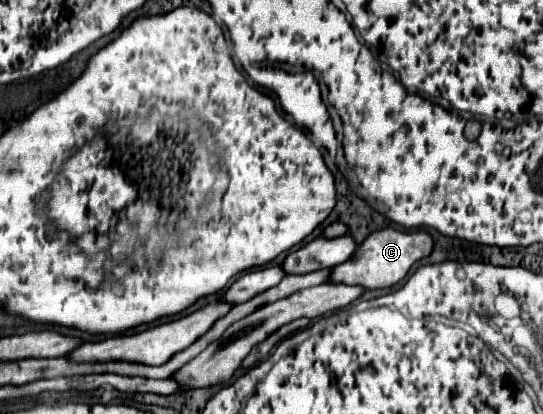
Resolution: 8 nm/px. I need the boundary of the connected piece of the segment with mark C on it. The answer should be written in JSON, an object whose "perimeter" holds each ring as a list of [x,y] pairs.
{"perimeter":[[[381,229],[371,233],[353,253],[353,257],[349,261],[345,261],[343,265],[337,265],[331,273],[331,283],[339,281],[345,285],[361,285],[365,289],[385,289],[385,287],[393,287],[399,281],[405,279],[405,275],[409,273],[409,269],[423,257],[431,255],[433,251],[433,239],[427,231],[413,231],[413,233],[405,233],[399,229]]]}

